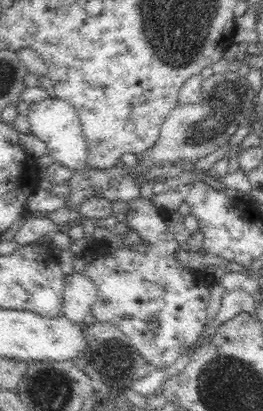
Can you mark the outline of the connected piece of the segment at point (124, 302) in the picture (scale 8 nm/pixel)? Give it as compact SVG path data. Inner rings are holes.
M138 198L128 200L124 207L127 218L124 219L130 229L136 231L139 240L143 241L145 252L138 252L132 248L108 247L104 255L96 259L87 260L83 272L87 279L93 281L97 287L96 301L91 307L91 315L99 323L112 322L120 328L120 332L128 337L136 352L142 356L151 369L162 370L176 362L201 337L204 325L207 323L207 307L210 301L210 286L208 276L204 269L186 270L174 260L174 253L180 250L172 231L168 230L166 220L169 214L164 209L154 206L151 198Z

